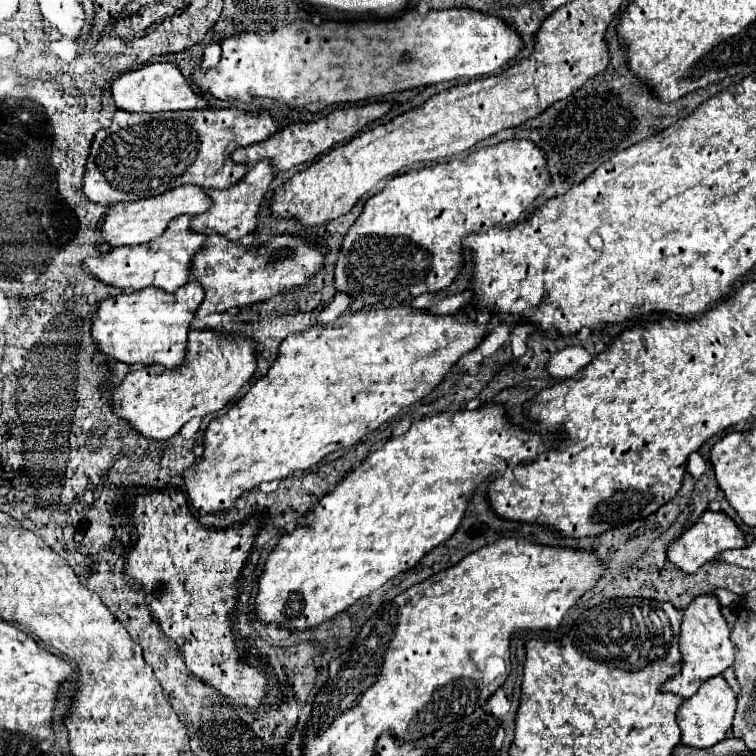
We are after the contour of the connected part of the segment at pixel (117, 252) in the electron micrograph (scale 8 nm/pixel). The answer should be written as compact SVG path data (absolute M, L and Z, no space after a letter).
M178 216L168 224L168 230L164 236L158 236L156 240L150 240L148 244L138 246L120 246L112 248L112 252L104 258L86 258L84 268L86 272L92 272L96 278L100 278L106 284L112 284L122 290L142 290L146 286L162 288L164 292L176 292L184 284L190 282L192 276L192 260L202 250L206 236L200 232L194 232L190 228L190 216Z

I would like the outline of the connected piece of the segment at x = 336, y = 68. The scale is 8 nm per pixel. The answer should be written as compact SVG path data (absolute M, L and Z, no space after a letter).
M448 8L448 10L430 10L428 14L420 16L416 10L408 10L404 16L392 18L392 20L384 20L384 22L324 22L320 26L314 26L312 22L304 22L304 20L296 20L284 28L278 28L276 32L270 34L238 34L232 38L226 38L222 44L222 60L216 68L212 70L204 70L202 66L196 68L194 72L194 82L198 84L198 88L202 92L210 92L212 96L220 98L220 100L238 100L242 104L250 104L254 98L272 98L278 100L290 108L300 108L300 110L308 110L308 112L320 112L324 106L330 104L338 104L338 102L360 102L360 100L368 100L372 96L384 96L390 92L402 92L402 90L412 90L418 86L426 86L426 84L438 84L444 80L460 80L460 78L476 78L476 76L484 76L484 74L496 74L500 72L500 68L504 68L512 58L516 58L522 50L524 50L524 38L522 34L506 20L492 16L492 14L484 14L472 8Z

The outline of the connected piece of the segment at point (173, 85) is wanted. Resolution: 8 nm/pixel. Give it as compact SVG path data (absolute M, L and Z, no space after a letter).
M172 62L146 64L138 70L126 72L112 82L112 96L118 108L128 112L168 112L168 110L200 110L208 108L206 98L196 92Z

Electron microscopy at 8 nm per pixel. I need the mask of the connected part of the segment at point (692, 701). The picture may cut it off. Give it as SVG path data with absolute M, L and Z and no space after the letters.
M714 676L706 680L700 690L688 698L678 710L678 726L682 730L682 744L692 748L710 748L726 738L726 732L732 728L732 720L736 714L736 694L724 676Z

